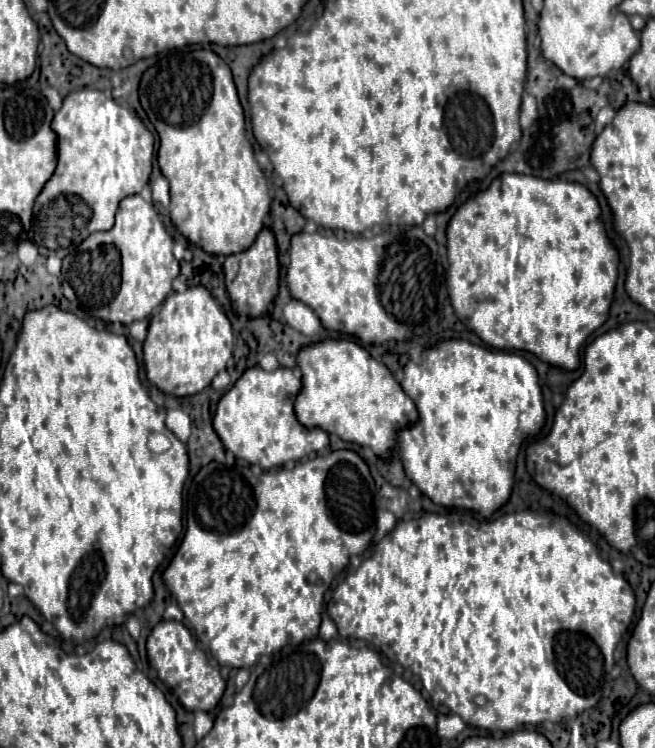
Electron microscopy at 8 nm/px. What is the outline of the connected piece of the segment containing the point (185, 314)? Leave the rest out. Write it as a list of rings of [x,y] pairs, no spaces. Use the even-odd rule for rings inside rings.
[[[189,287],[183,293],[171,293],[149,323],[149,333],[143,347],[146,375],[149,381],[163,393],[171,393],[175,397],[195,395],[205,387],[209,387],[213,377],[225,369],[227,361],[231,359],[233,341],[235,341],[233,329],[227,315],[223,313],[221,305],[211,297],[211,293],[205,287]]]

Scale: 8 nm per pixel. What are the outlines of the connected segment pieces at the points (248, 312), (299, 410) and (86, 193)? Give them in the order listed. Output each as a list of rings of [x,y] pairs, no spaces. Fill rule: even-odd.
[[[265,227],[247,251],[229,255],[225,259],[223,269],[225,269],[225,285],[231,297],[233,311],[249,319],[263,317],[279,293],[279,261],[277,261],[277,241],[273,233]]]
[[[323,341],[309,345],[299,351],[297,363],[299,371],[303,373],[303,389],[295,401],[297,419],[305,427],[319,427],[327,433],[339,435],[343,441],[369,447],[377,457],[389,461],[393,447],[397,445],[397,429],[401,429],[401,425],[413,425],[413,421],[417,421],[417,407],[413,401],[409,401],[409,397],[405,397],[405,391],[393,373],[353,341]]]
[[[79,89],[69,93],[63,99],[61,109],[55,113],[51,127],[59,137],[59,165],[35,201],[29,239],[37,245],[39,253],[49,255],[55,251],[63,257],[77,249],[77,245],[81,245],[81,241],[91,233],[109,231],[113,227],[119,201],[127,195],[141,193],[141,189],[149,183],[153,167],[153,135],[137,115],[115,103],[99,89]]]

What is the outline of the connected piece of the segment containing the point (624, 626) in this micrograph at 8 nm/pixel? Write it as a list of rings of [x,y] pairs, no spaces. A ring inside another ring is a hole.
[[[529,511],[507,513],[491,521],[477,521],[469,513],[435,515],[425,513],[421,519],[401,521],[389,535],[385,535],[371,557],[367,557],[359,569],[347,575],[333,591],[333,599],[327,605],[329,617],[335,621],[341,639],[363,639],[379,649],[391,663],[399,663],[415,677],[421,679],[425,691],[431,695],[431,705],[437,713],[459,715],[467,725],[481,727],[485,731],[513,731],[521,725],[541,725],[545,721],[561,723],[589,709],[595,709],[607,693],[607,685],[613,683],[611,671],[615,665],[615,649],[623,633],[629,629],[635,613],[635,595],[623,575],[615,575],[611,565],[603,561],[597,547],[585,539],[569,521],[561,517],[535,515]],[[475,695],[487,697],[487,707],[471,703]]]

